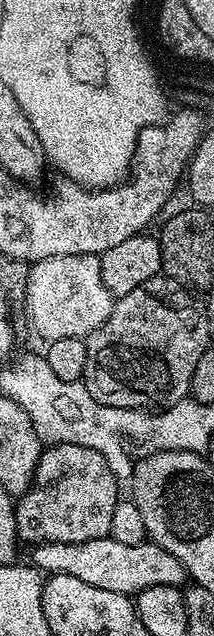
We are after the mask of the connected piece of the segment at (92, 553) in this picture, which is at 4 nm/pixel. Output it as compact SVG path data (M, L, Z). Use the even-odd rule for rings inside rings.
M107 537L83 543L39 543L31 551L34 552L29 562L47 576L68 573L70 577L80 577L80 581L88 585L131 597L152 585L182 587L188 579L184 565L180 565L180 561L176 561L168 549L153 541L140 545L120 545L120 541Z

